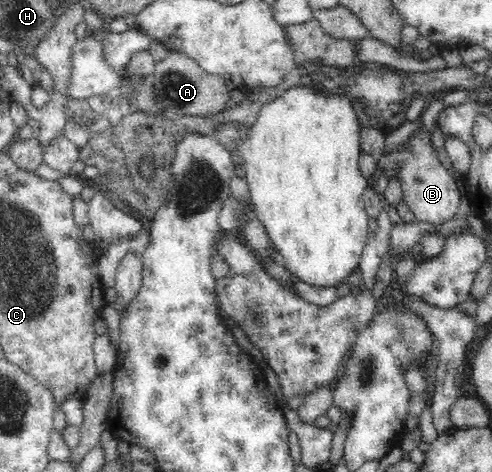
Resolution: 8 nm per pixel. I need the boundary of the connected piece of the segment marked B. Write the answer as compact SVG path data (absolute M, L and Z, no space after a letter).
M417 128L402 144L388 147L385 153L378 156L376 162L378 172L383 169L388 178L396 175L400 179L403 203L409 207L416 221L437 226L455 217L461 201L461 191L455 176L439 161L429 132Z

